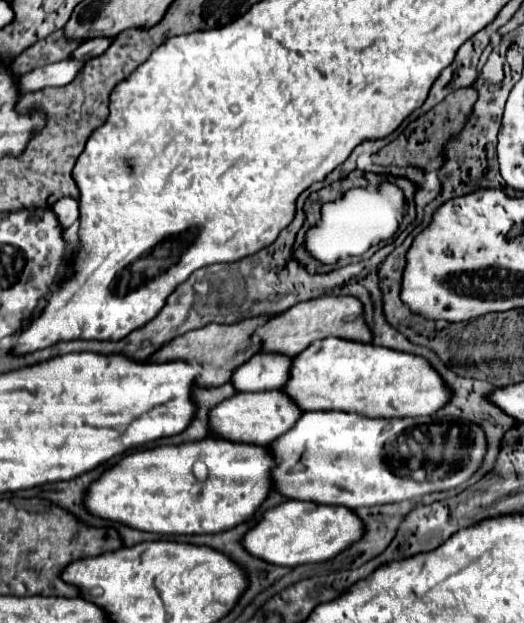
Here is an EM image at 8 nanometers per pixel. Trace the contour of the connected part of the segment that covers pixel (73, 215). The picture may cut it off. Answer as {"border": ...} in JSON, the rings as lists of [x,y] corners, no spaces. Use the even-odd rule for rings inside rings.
{"border":[[[65,196],[59,202],[55,202],[53,210],[59,216],[59,222],[61,222],[63,228],[69,228],[77,220],[77,216],[79,216],[79,204],[71,196]]]}

